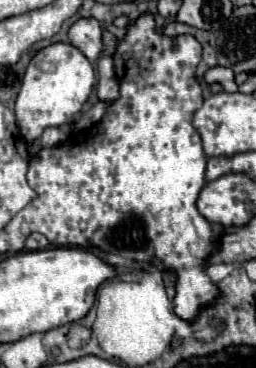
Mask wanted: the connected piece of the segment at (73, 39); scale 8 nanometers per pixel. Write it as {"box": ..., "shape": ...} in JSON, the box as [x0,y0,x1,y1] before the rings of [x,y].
{"box":[69,18,103,62],"shape":[[[81,18],[69,30],[69,44],[79,48],[89,62],[95,62],[103,52],[101,24],[95,18]]]}

